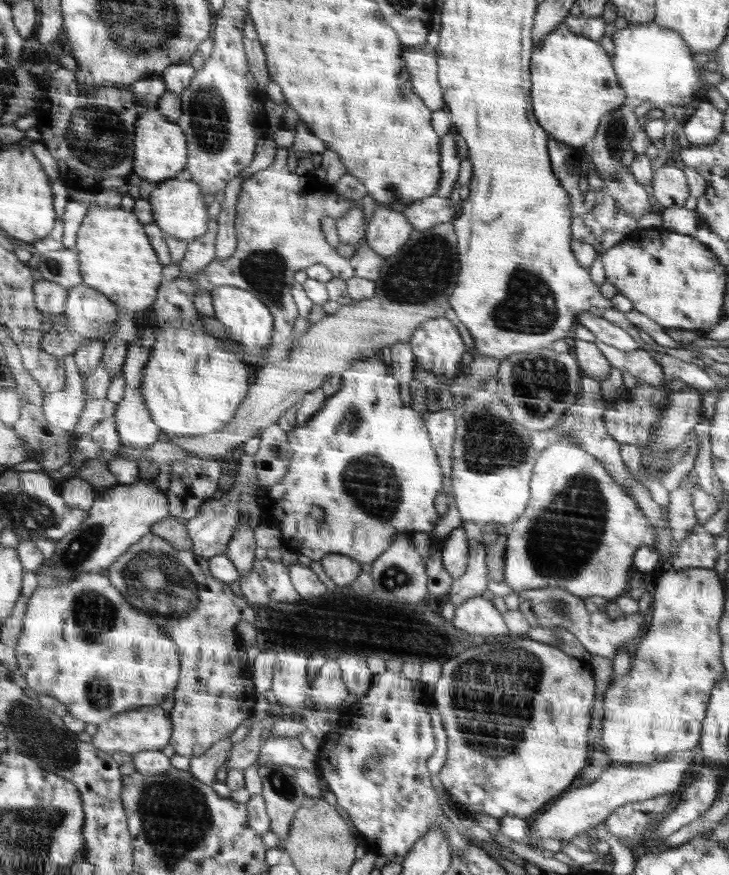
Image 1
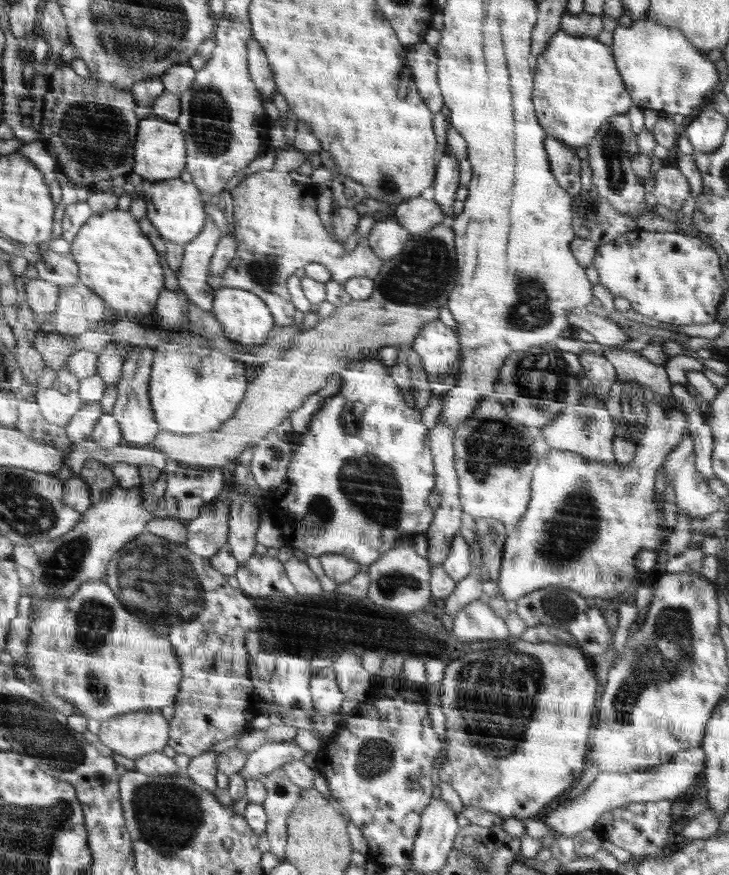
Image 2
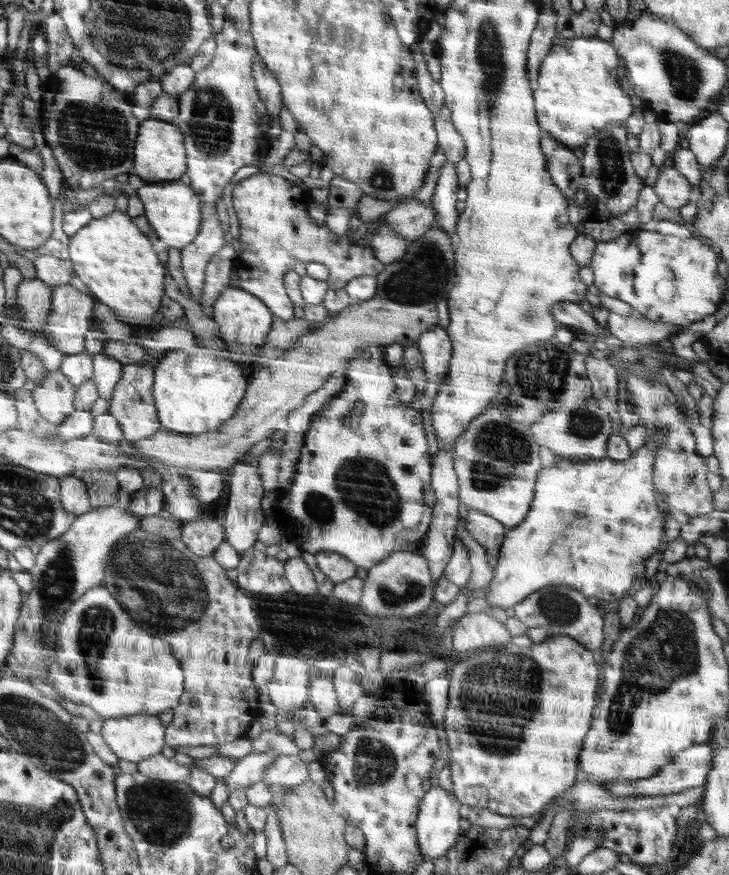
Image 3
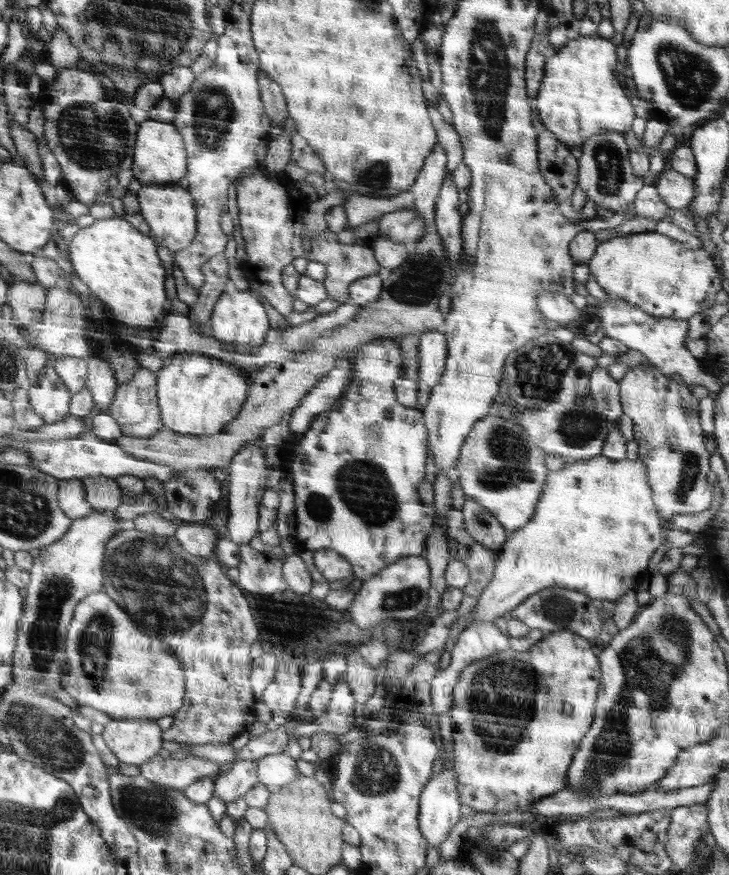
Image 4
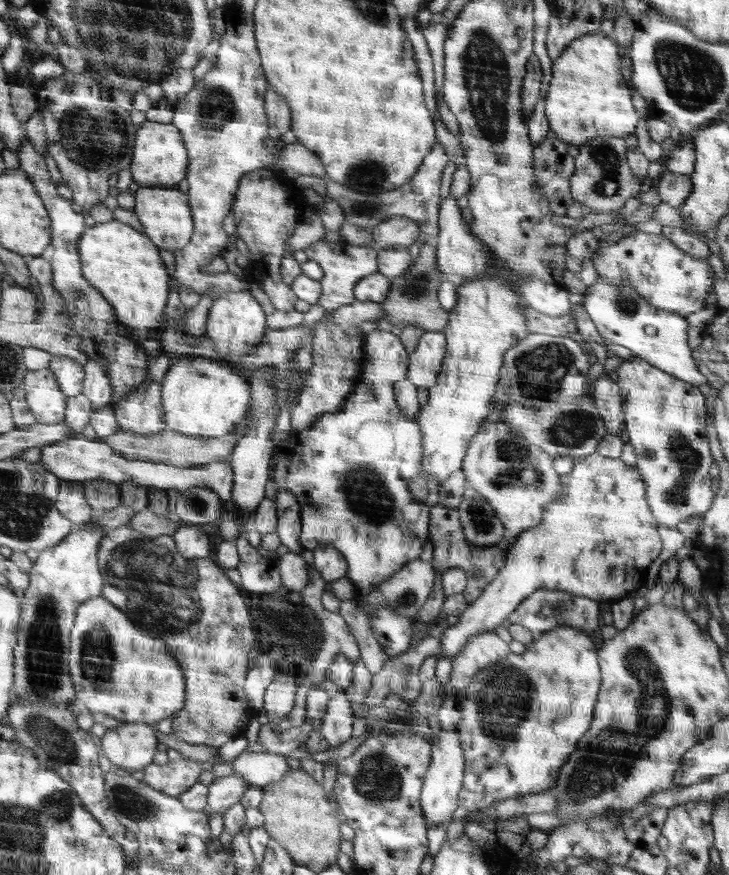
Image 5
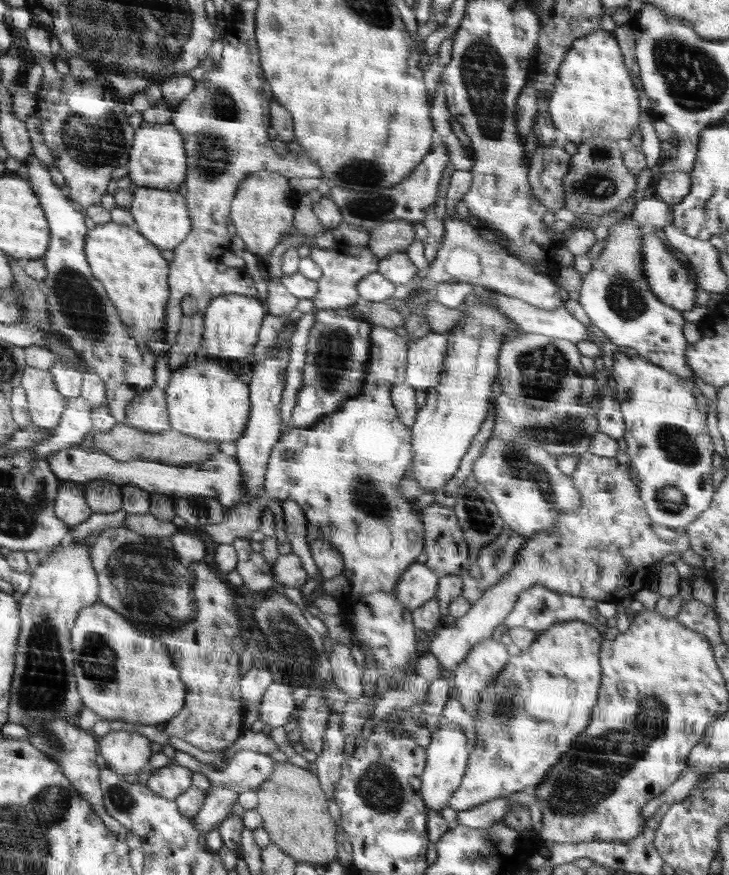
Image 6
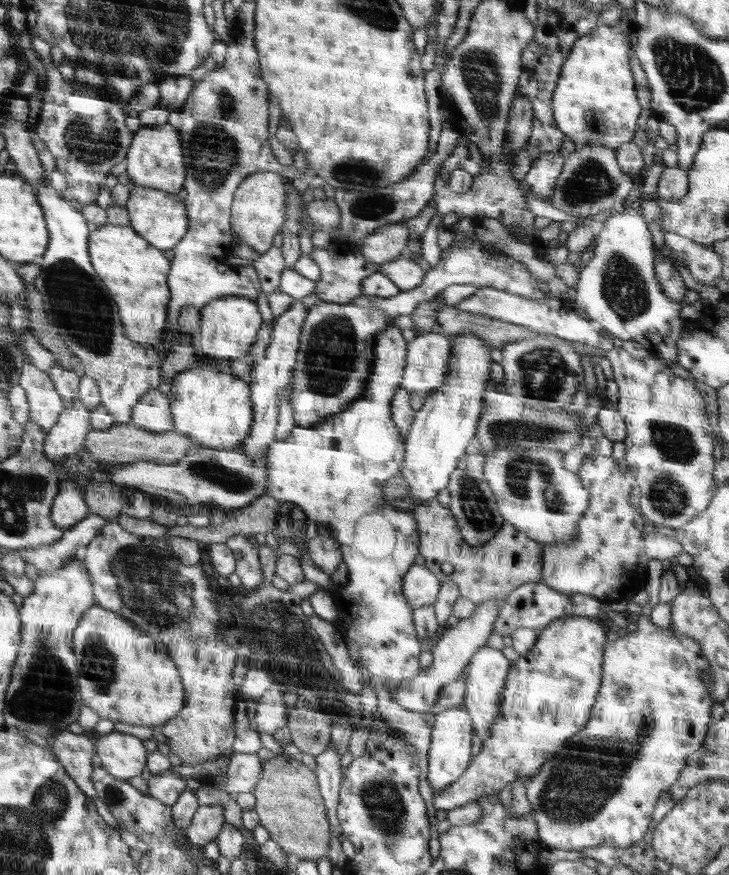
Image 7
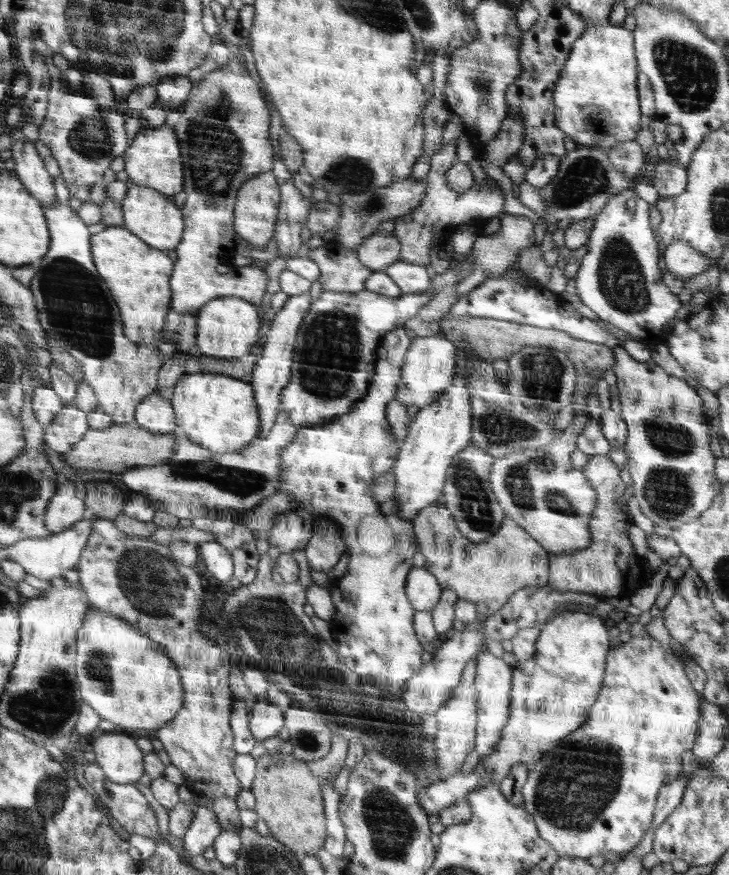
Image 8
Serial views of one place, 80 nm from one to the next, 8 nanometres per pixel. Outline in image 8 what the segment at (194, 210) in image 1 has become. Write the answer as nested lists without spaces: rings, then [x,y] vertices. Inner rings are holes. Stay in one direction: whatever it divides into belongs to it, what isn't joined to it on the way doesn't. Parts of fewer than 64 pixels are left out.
[[[129,183],[126,196],[120,203],[123,210],[123,226],[133,231],[138,238],[150,242],[151,247],[168,251],[180,244],[185,232],[184,211],[172,202],[171,196],[147,186]]]

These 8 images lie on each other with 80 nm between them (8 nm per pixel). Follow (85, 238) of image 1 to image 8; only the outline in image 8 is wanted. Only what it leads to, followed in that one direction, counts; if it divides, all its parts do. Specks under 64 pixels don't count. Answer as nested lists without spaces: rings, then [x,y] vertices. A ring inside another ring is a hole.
[[[107,226],[93,234],[92,255],[98,274],[105,279],[120,307],[124,334],[132,342],[143,345],[160,342],[164,318],[170,310],[170,298],[173,298],[168,278],[172,278],[174,262],[124,226]]]

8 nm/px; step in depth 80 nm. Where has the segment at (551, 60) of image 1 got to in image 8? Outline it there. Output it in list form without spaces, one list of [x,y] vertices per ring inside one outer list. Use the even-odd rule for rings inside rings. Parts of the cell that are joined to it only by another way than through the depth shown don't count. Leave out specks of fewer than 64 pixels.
[[[611,23],[608,26],[587,26],[574,42],[554,86],[552,98],[556,126],[578,146],[610,150],[637,138],[640,130],[640,107],[636,78],[640,65],[637,62],[635,42],[633,32]]]

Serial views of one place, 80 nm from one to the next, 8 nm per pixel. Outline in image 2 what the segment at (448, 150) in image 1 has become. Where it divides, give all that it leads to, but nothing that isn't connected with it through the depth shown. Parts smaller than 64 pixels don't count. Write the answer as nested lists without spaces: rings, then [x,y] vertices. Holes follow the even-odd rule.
[[[446,150],[438,162],[437,178],[432,186],[434,200],[445,214],[445,223],[449,223],[456,216],[452,204],[456,200],[455,194],[459,186],[459,162]]]

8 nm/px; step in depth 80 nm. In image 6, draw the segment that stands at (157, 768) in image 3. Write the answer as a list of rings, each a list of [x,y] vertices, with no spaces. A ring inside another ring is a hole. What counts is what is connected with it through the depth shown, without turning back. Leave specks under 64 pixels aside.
[[[172,762],[166,768],[153,770],[146,786],[165,799],[174,801],[191,786],[192,775],[188,767],[174,766]]]

